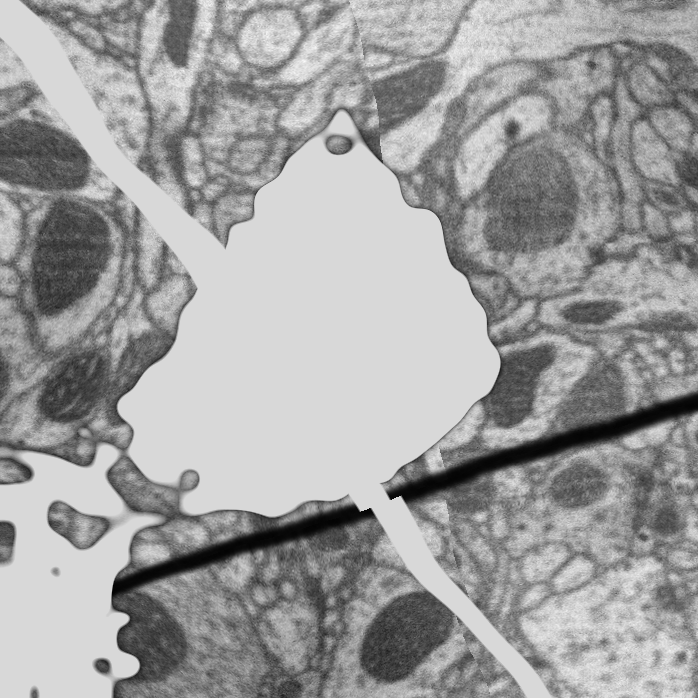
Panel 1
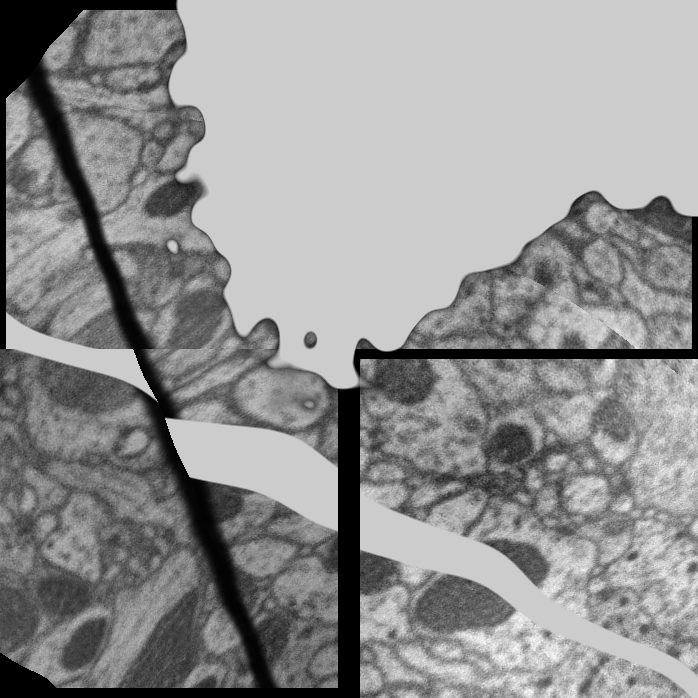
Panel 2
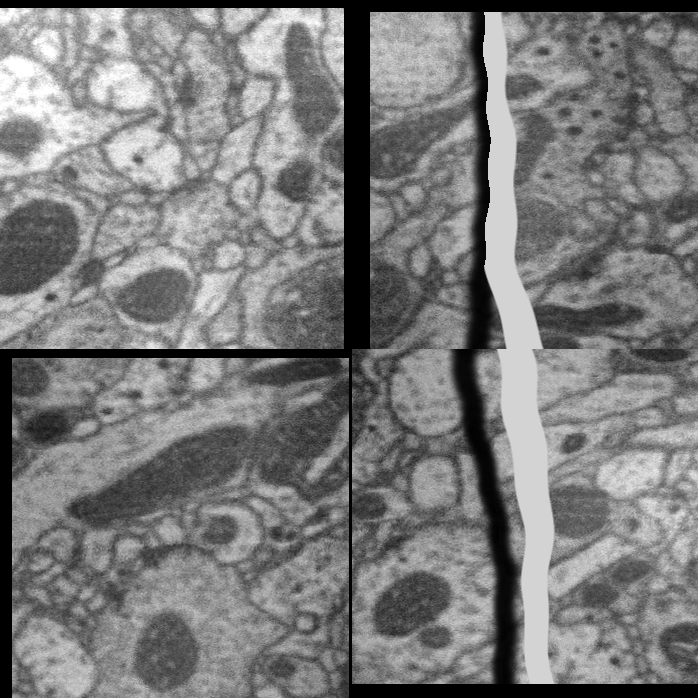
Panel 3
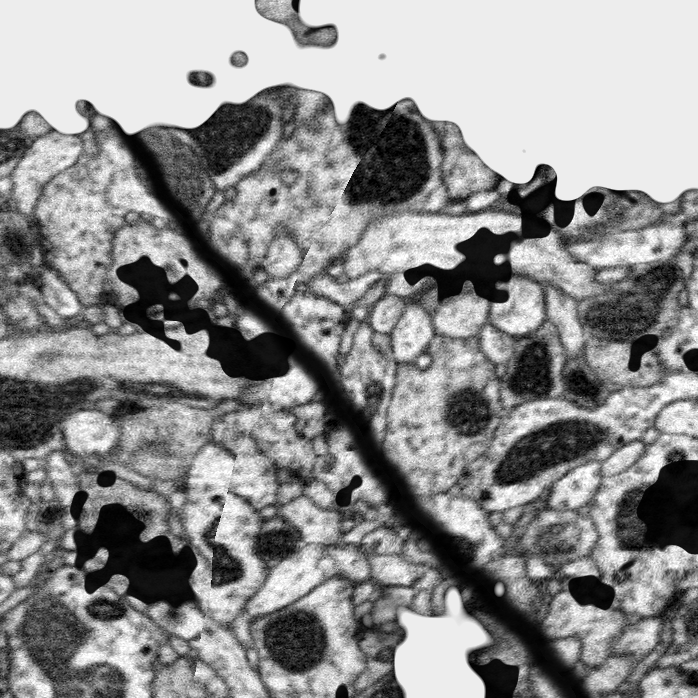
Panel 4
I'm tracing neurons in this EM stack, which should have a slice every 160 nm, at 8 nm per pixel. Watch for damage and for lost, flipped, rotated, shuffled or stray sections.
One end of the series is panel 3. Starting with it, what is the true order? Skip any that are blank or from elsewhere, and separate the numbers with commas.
3, 1, 2, 4

